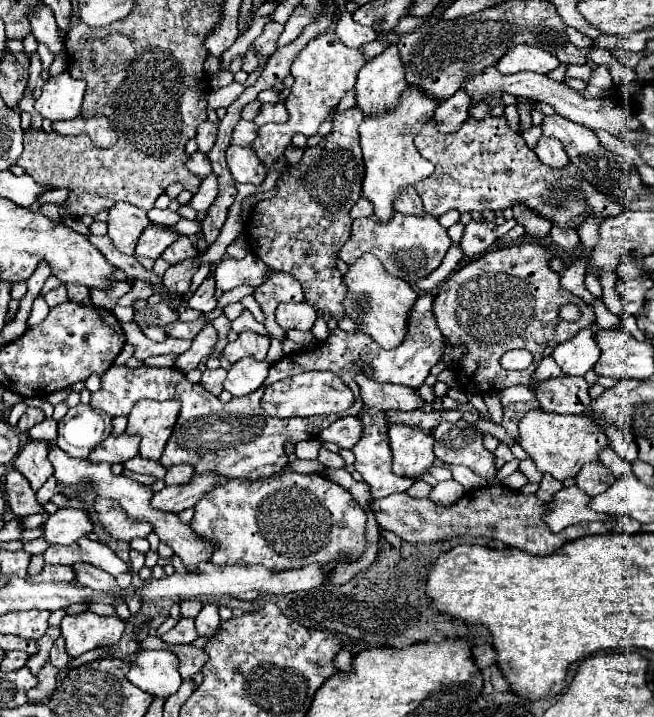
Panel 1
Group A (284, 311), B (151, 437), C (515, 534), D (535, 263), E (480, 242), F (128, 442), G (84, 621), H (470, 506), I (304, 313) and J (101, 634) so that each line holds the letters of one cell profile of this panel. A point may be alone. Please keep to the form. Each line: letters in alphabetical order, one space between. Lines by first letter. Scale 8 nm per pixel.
A I
B
C H
D
E
F
G J

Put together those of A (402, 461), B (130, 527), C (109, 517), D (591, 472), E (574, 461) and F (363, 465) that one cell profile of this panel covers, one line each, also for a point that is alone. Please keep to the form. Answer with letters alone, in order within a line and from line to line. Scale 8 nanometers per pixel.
A
B C
D
E
F

